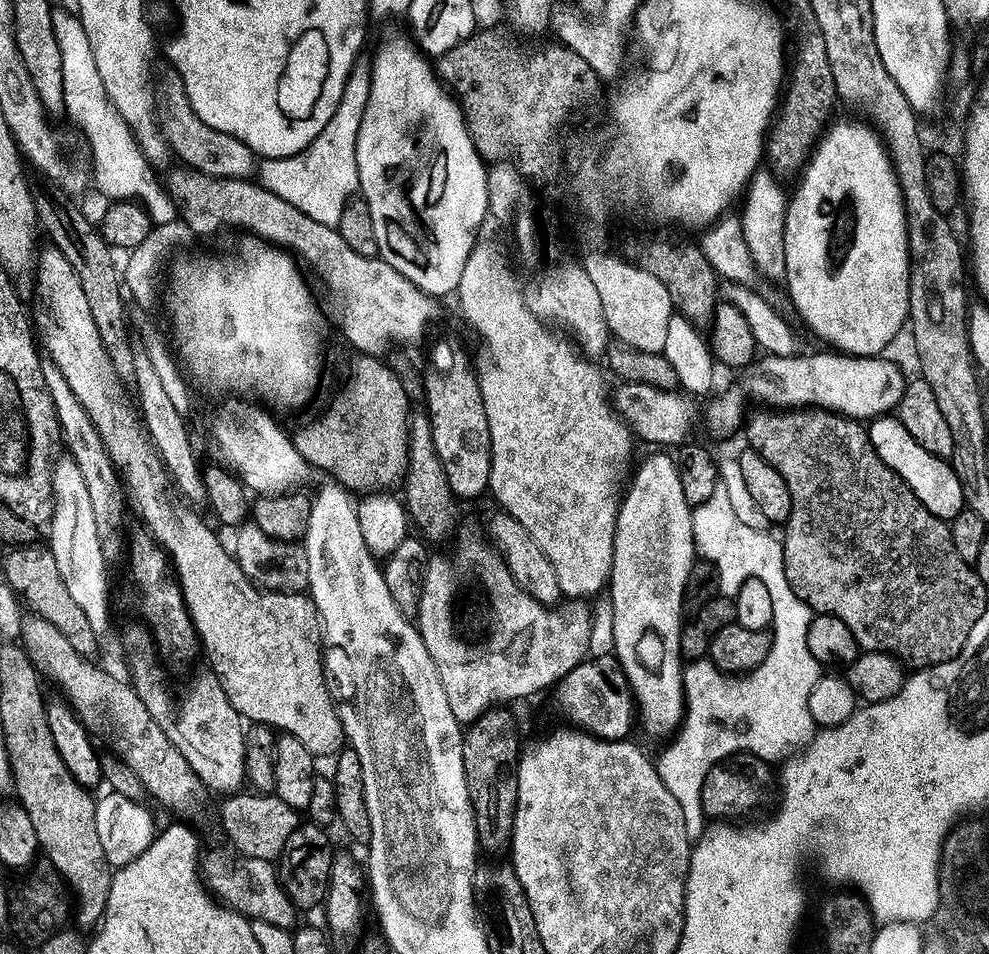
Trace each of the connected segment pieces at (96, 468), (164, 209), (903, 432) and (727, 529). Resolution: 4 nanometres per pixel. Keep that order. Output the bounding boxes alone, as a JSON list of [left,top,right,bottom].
[[40,358,126,562],[54,18,180,225],[867,414,966,522],[655,481,822,838]]

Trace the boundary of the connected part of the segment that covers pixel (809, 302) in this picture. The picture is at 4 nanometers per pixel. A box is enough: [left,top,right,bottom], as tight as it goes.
[786,119,908,356]

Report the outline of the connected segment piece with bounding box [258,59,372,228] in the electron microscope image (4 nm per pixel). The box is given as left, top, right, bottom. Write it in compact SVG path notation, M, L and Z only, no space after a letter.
M357 59L352 65L351 72L347 73L342 98L326 126L302 151L293 156L279 158L264 158L258 164L258 180L265 188L269 188L278 198L290 202L306 218L314 218L314 222L322 222L331 228L337 227L342 212L346 209L349 200L357 195L360 179L358 178L358 162L356 161L356 147L358 146L358 126L362 126L362 114L366 114L366 102L370 98L370 82L372 81L372 66L367 59Z

